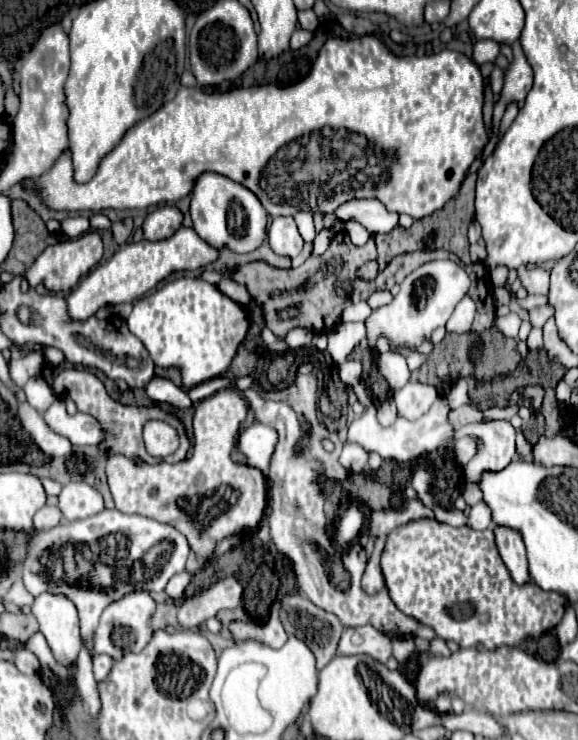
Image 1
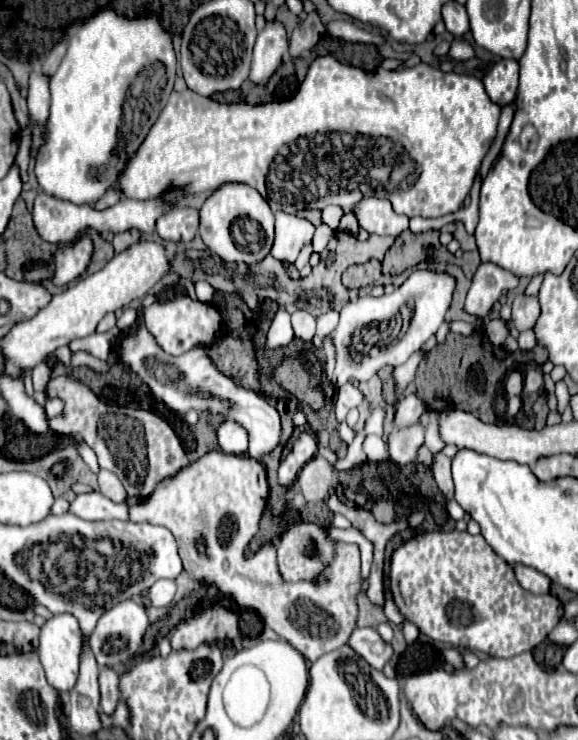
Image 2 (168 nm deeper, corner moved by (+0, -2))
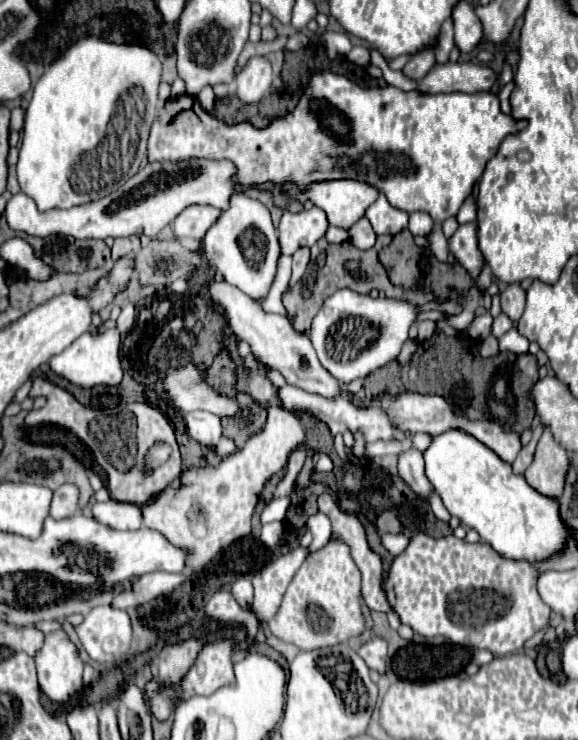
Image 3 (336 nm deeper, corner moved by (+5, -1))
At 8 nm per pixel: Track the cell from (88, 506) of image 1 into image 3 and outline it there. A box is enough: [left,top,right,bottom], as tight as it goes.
[92,501,142,529]

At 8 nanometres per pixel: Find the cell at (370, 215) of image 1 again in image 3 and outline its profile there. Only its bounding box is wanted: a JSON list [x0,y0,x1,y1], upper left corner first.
[364,193,408,235]

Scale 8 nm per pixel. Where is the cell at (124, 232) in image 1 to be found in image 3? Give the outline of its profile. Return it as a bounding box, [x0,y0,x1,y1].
[112,237,138,259]

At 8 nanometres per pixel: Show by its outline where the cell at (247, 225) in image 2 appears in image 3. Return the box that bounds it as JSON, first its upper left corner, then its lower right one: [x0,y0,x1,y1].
[202,193,280,301]

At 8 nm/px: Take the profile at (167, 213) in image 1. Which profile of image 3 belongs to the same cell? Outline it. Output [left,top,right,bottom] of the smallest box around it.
[174,205,220,241]

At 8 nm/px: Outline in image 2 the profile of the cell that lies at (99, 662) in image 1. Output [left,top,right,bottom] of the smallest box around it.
[99,666,119,716]

